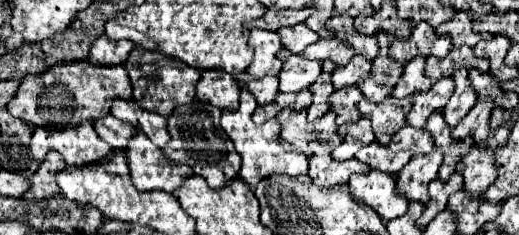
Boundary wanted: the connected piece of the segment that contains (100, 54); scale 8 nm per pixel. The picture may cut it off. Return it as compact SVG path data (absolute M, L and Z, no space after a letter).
M101 36L91 46L89 62L95 66L119 66L125 64L133 50L131 42L109 42L109 38Z

